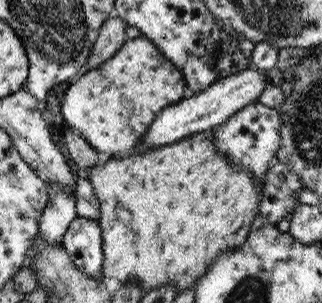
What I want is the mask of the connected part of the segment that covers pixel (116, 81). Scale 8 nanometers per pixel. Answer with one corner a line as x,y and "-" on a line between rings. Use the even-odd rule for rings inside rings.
140,36
128,39
124,46
102,65
90,68
81,77
77,76
65,91
61,112
71,130
82,135
98,152
108,152
116,154
114,158
124,158
128,156
130,148
136,148
140,143
142,134
146,132
146,126
152,124
158,112
170,104
183,100
186,89
184,73
168,57
164,57
155,42
146,36

